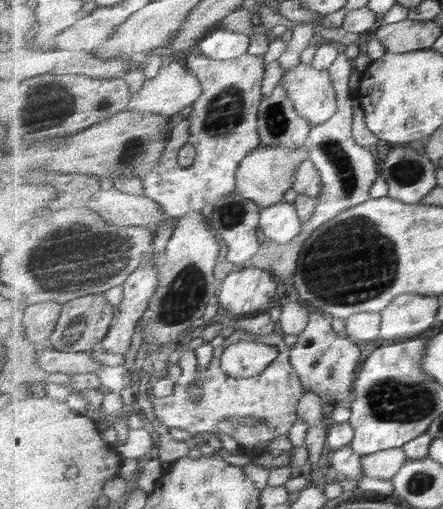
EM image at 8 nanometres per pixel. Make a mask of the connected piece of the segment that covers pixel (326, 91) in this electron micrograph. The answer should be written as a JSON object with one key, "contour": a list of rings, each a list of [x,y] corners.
{"contour":[[[300,63],[297,67],[286,70],[283,85],[294,100],[297,111],[308,118],[314,127],[328,122],[339,112],[339,93],[329,69],[318,70],[312,63]]]}

